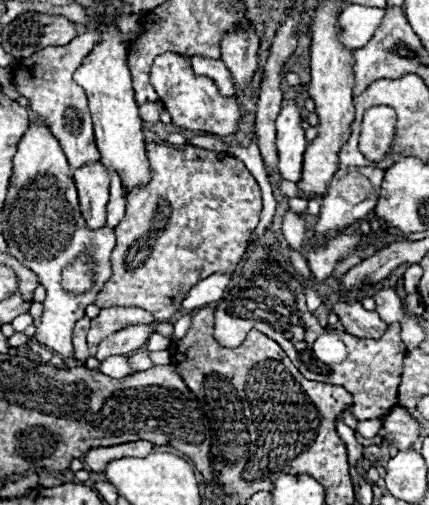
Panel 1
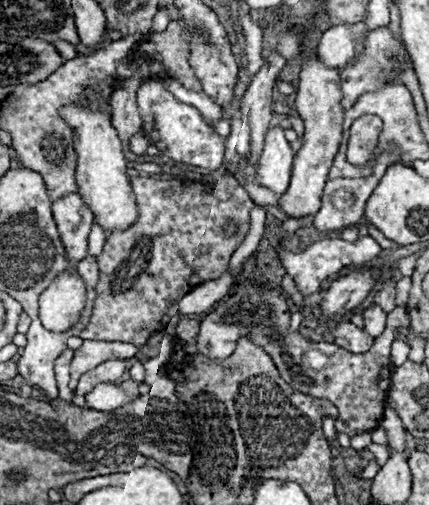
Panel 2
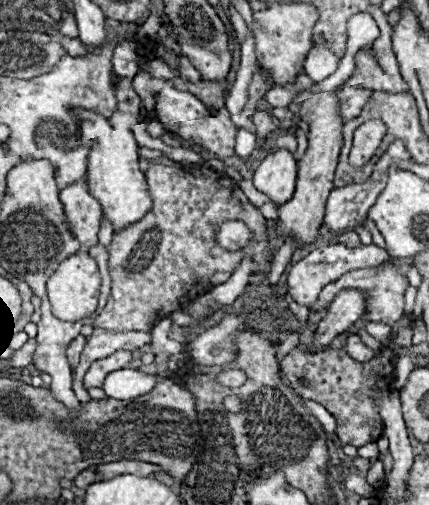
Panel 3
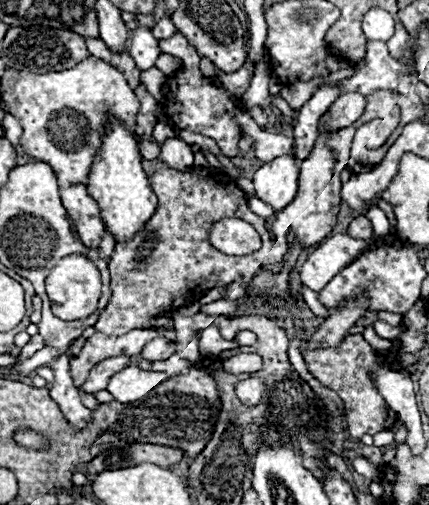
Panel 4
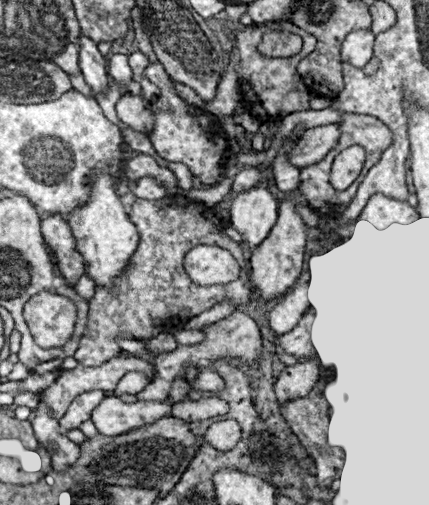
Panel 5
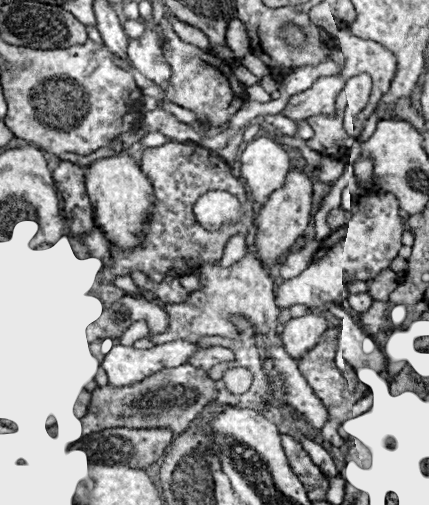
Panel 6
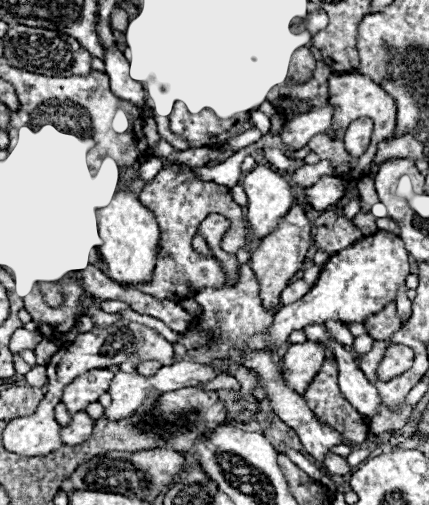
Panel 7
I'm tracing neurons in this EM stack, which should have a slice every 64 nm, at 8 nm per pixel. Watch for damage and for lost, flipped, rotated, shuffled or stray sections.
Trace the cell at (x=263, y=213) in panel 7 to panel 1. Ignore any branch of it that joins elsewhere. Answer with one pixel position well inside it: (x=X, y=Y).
(x=291, y=142)

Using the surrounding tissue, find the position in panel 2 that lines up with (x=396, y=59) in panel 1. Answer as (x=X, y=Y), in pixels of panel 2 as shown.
(x=385, y=72)

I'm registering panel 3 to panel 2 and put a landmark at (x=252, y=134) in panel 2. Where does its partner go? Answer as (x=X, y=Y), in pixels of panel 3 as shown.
(x=255, y=142)

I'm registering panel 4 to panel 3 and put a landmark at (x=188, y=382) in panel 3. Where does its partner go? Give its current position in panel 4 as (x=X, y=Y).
(x=202, y=368)

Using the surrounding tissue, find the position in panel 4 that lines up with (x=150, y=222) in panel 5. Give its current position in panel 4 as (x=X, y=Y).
(x=171, y=192)

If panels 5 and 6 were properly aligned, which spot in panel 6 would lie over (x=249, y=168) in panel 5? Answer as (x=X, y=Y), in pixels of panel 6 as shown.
(x=260, y=116)

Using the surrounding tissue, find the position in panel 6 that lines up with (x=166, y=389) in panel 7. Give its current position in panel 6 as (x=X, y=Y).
(x=163, y=364)

